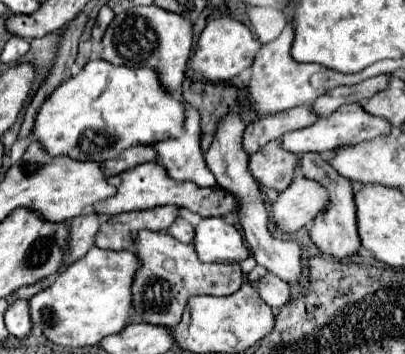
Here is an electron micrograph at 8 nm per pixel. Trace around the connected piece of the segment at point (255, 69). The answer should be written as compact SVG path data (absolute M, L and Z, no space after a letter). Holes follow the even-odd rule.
M288 23L284 27L284 31L278 35L278 39L262 45L262 49L258 51L254 63L252 63L252 79L248 83L250 87L250 101L252 107L266 115L266 113L278 113L284 109L292 109L298 105L312 105L322 93L326 93L332 87L338 85L356 85L358 81L364 81L366 77L354 77L354 75L347 75L316 63L298 63L294 61L290 49L294 43L294 25ZM314 75L322 75L324 77L324 85L322 87L314 87L312 85L312 77Z

